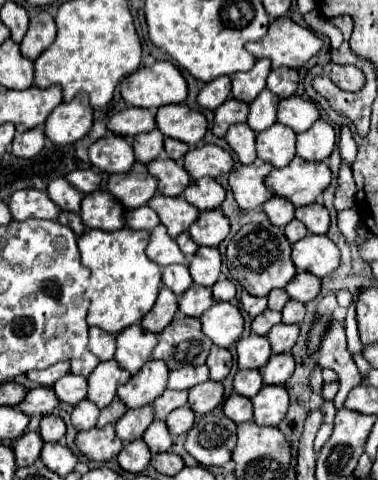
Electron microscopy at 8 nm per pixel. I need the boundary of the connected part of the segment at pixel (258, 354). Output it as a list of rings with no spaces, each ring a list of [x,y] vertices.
[[[250,334],[238,342],[238,366],[240,368],[262,368],[272,356],[272,348],[266,336]]]

